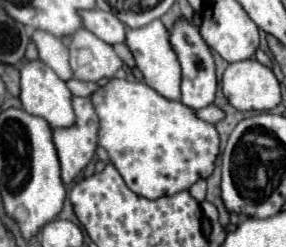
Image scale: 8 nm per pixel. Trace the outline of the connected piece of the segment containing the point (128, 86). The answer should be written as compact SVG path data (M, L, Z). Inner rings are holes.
M120 78L108 80L108 84L98 86L98 90L90 96L90 102L98 114L100 146L108 152L112 164L124 176L124 182L132 192L156 200L160 196L188 190L196 180L208 178L212 174L214 160L220 152L218 132L210 122L200 120L196 112L192 108L186 108L182 102L166 100L144 82L130 82Z

